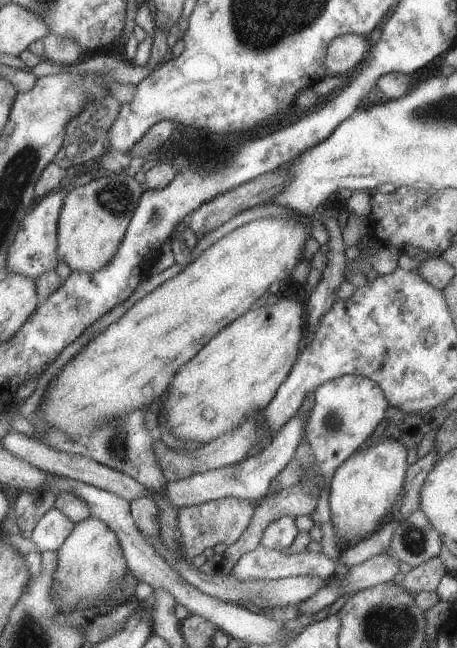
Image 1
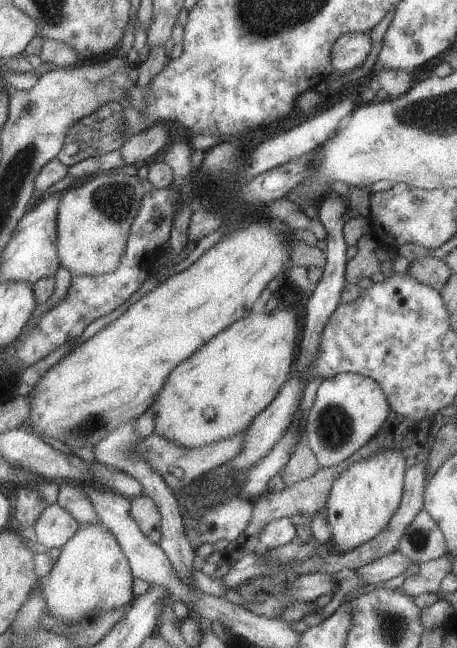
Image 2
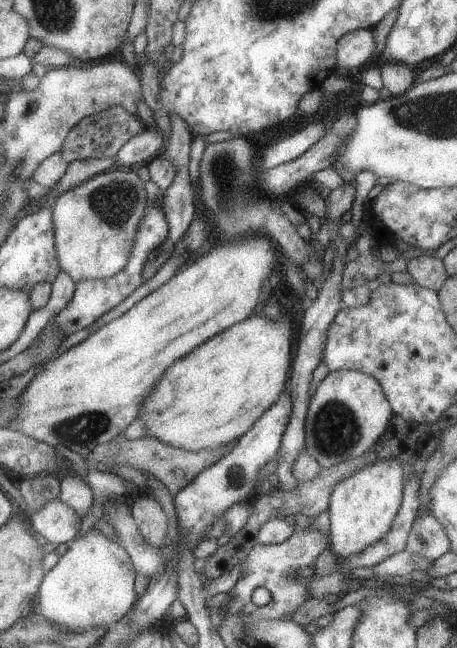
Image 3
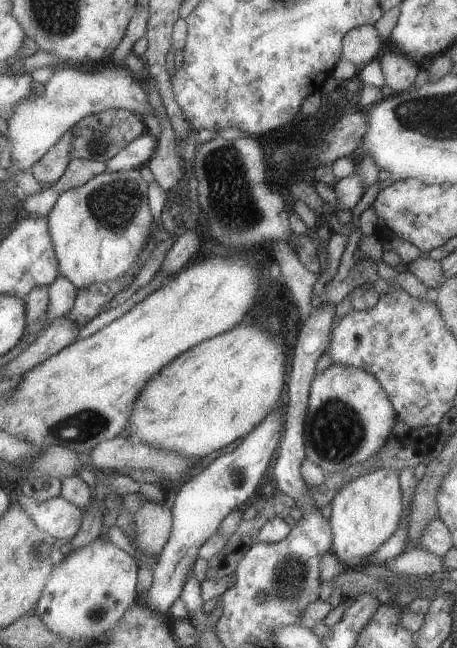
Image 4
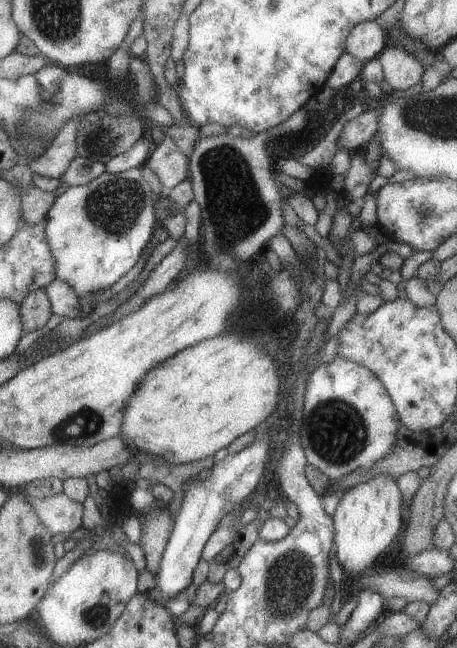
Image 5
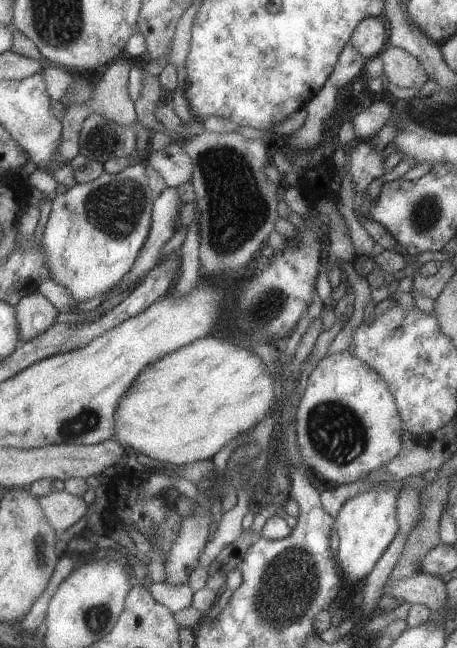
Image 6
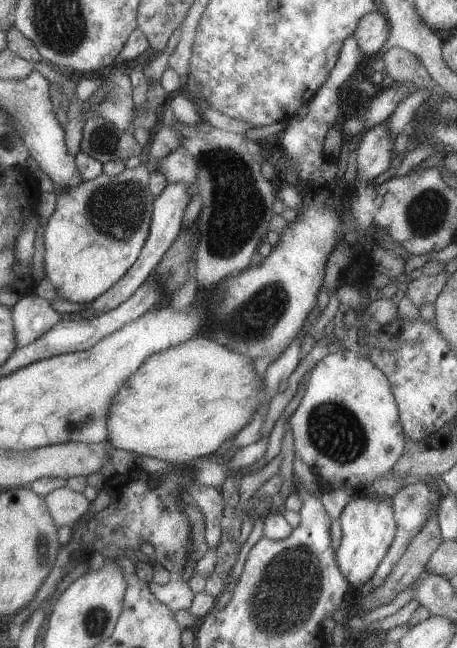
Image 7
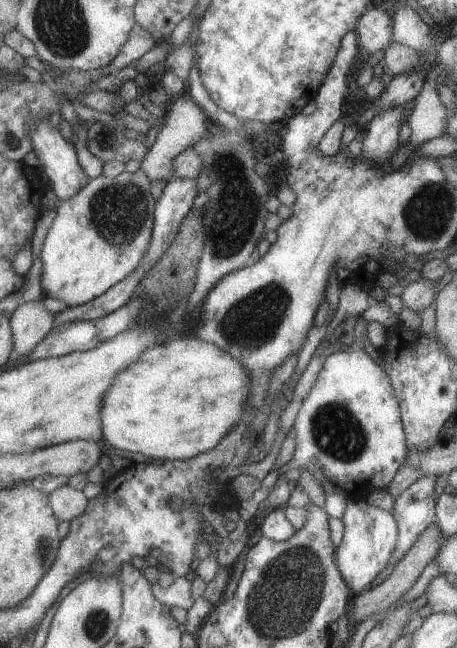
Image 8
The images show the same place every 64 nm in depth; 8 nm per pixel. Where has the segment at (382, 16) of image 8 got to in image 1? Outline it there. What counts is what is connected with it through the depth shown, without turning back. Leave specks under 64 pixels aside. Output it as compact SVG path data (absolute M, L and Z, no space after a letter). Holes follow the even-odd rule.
M356 34L336 36L327 45L324 65L329 75L349 74L369 53L370 43Z

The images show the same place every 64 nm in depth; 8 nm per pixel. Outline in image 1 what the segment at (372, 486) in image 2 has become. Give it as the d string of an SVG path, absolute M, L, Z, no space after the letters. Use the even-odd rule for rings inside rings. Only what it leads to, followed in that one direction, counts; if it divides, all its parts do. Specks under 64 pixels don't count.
M384 439L367 449L357 450L335 469L329 482L328 506L336 543L340 547L353 546L371 536L384 519L393 514L394 505L403 492L408 467L406 452L400 442Z

